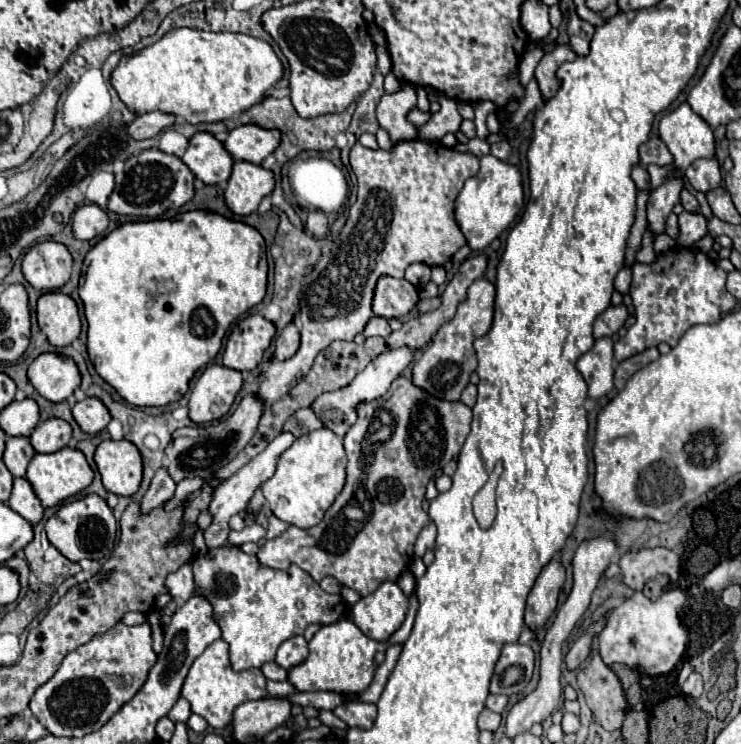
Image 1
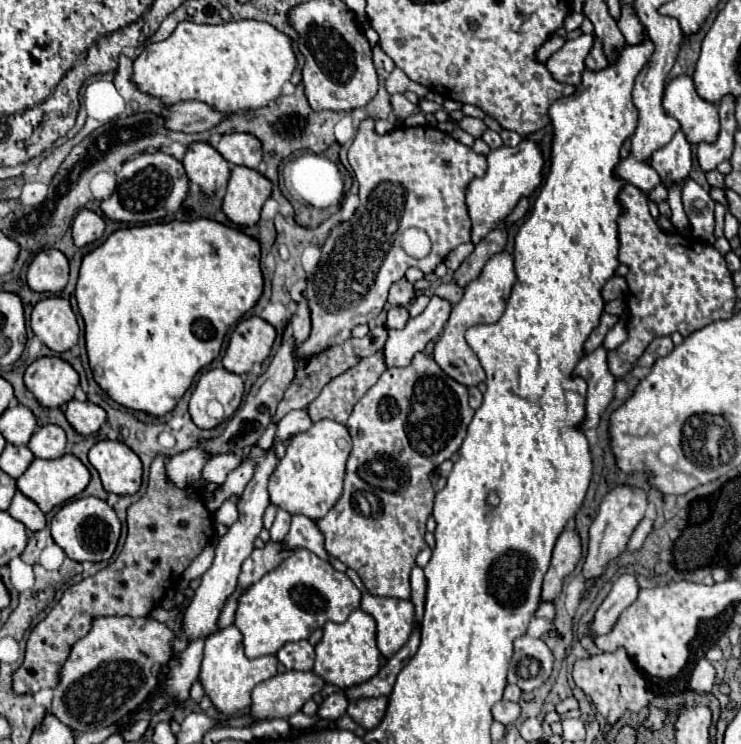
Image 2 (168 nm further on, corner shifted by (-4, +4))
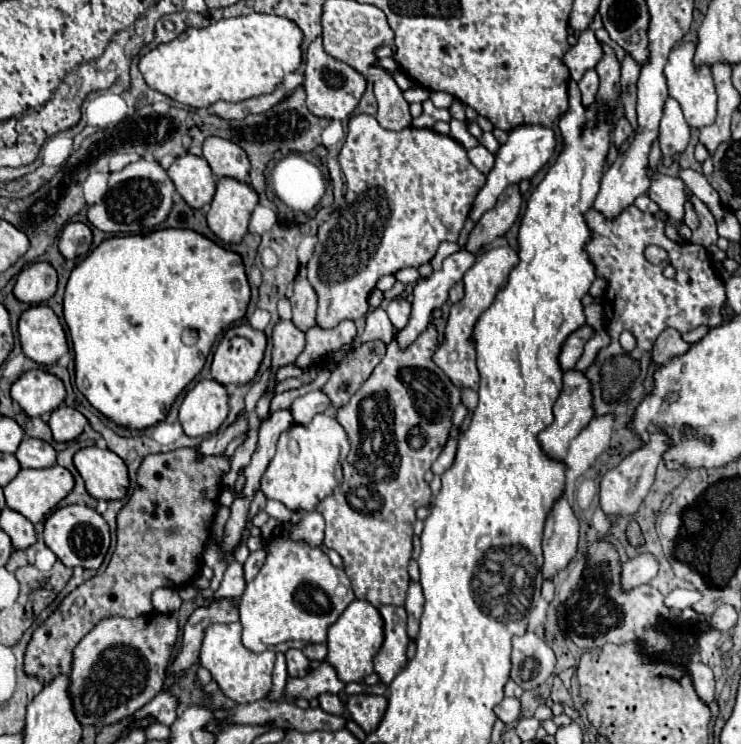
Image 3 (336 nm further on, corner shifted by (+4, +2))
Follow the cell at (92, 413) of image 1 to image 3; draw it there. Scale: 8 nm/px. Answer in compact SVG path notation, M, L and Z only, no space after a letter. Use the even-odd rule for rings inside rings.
M59 406L57 410L53 410L49 418L49 428L53 432L55 442L75 440L85 426L87 426L87 418L81 412L67 406Z

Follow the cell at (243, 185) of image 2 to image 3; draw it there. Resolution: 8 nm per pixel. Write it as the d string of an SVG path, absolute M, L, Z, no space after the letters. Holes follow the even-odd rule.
M219 178L217 192L207 212L207 224L219 240L235 244L247 234L247 224L255 206L257 194L249 184L235 178Z

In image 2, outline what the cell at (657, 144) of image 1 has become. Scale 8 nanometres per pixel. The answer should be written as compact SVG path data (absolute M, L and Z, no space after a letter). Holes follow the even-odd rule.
M677 132L669 144L653 152L653 168L657 166L657 174L661 184L669 190L673 186L685 186L691 170L691 146L685 140L683 132Z

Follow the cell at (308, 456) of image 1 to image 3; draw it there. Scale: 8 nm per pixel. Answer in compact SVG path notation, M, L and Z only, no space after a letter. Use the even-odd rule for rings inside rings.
M317 414L307 426L293 424L279 436L277 452L261 478L261 490L267 498L283 502L289 510L315 510L315 506L341 484L341 464L347 452L347 432L333 414Z

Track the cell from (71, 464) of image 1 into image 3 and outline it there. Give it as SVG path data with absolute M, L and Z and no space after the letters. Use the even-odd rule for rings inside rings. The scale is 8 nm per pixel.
M51 466L43 470L19 470L19 474L3 488L7 506L23 514L31 524L41 522L53 508L73 490L73 476L63 466Z

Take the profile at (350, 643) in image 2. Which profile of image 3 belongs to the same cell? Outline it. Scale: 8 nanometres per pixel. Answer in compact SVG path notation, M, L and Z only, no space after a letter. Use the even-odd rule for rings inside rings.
M355 600L341 614L341 618L329 628L327 640L327 662L331 662L343 682L361 682L365 676L373 674L373 656L383 646L383 618L375 606L365 600Z

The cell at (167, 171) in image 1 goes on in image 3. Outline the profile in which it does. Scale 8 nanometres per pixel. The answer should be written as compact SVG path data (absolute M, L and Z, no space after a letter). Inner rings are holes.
M141 158L109 176L109 190L107 190L103 202L89 206L87 218L95 228L99 228L103 232L149 234L171 212L173 192L175 192L175 186L173 186L171 178L167 176L167 172L159 166L159 162Z

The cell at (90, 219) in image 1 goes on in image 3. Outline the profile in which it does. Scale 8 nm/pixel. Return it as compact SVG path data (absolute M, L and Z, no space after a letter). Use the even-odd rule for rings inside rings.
M69 222L61 236L59 236L59 252L67 258L67 260L77 260L89 254L91 250L91 230L87 224L81 222Z

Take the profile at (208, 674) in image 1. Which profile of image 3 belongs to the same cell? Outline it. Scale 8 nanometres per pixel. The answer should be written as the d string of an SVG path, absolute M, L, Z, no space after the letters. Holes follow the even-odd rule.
M241 622L233 624L215 624L205 630L203 646L199 650L201 666L207 668L219 688L237 704L251 704L265 698L271 690L271 670L275 664L275 652L251 652L241 644Z

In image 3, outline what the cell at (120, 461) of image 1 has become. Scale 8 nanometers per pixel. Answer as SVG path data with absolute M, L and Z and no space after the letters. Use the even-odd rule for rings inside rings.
M89 446L73 456L73 464L95 500L123 500L127 496L127 466L115 452Z

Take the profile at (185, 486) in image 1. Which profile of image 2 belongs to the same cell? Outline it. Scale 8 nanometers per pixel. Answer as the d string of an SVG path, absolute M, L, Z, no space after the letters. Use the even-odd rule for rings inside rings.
M225 454L225 456L215 456L203 466L203 478L207 482L215 482L223 486L227 474L241 464L241 456L237 454Z

